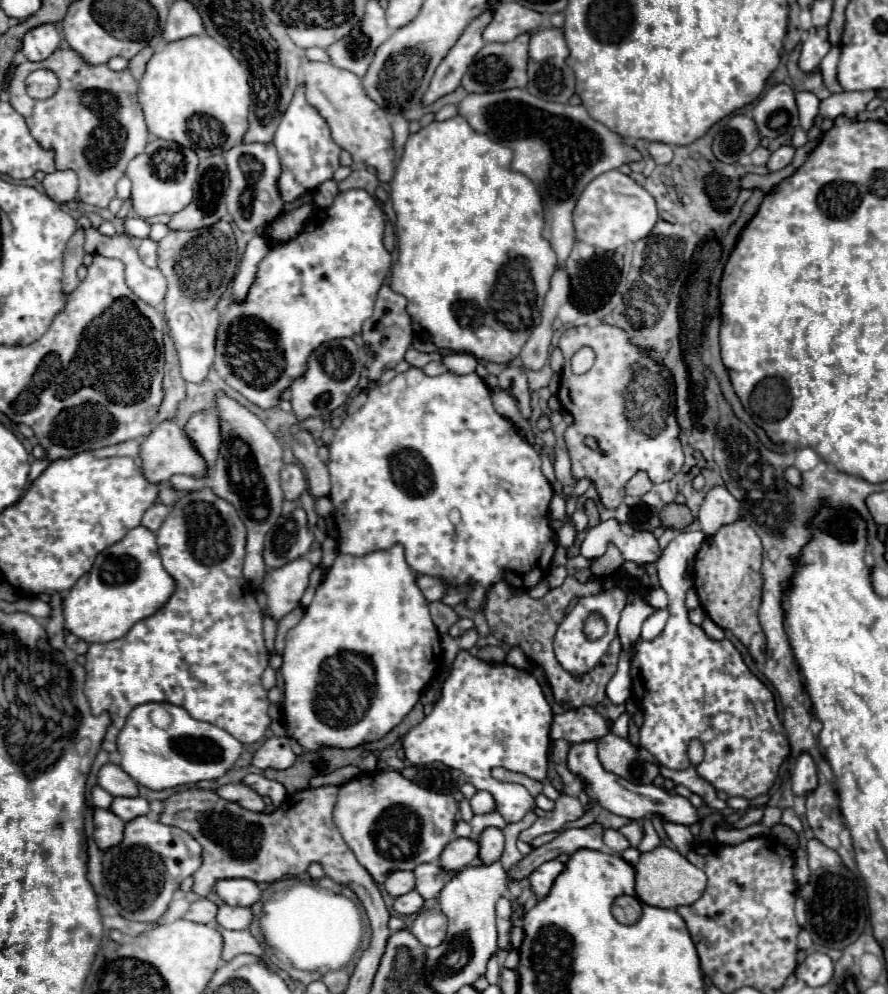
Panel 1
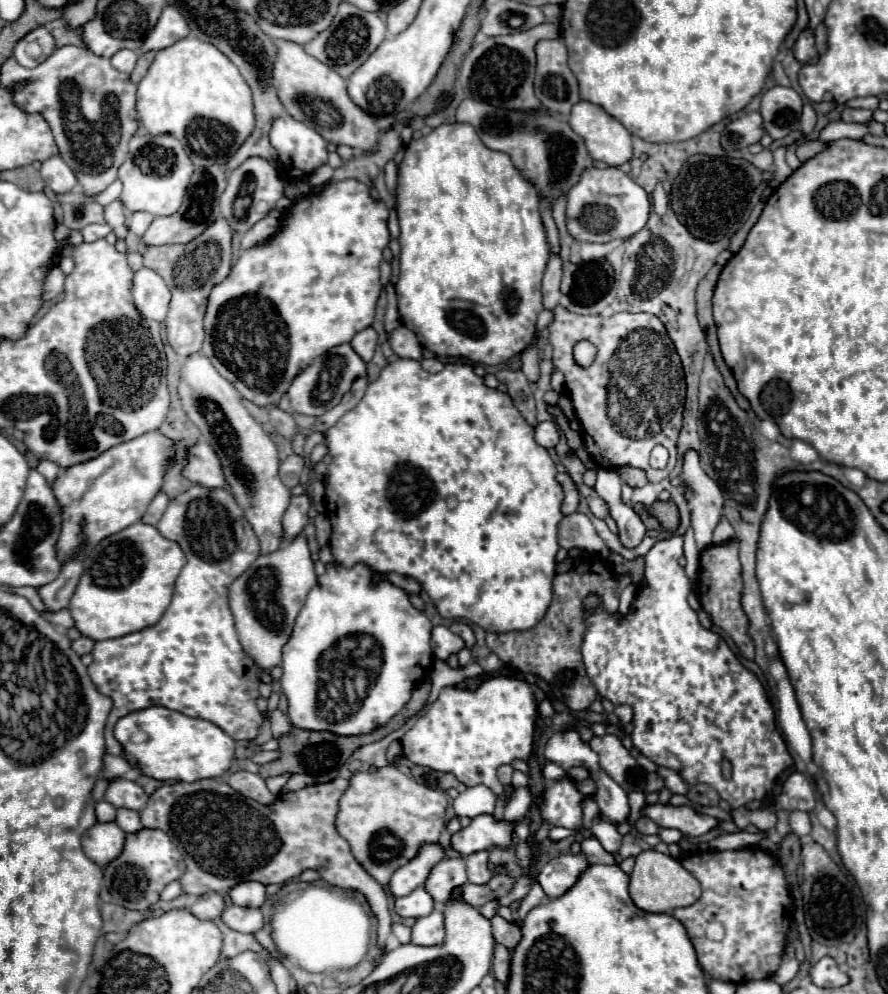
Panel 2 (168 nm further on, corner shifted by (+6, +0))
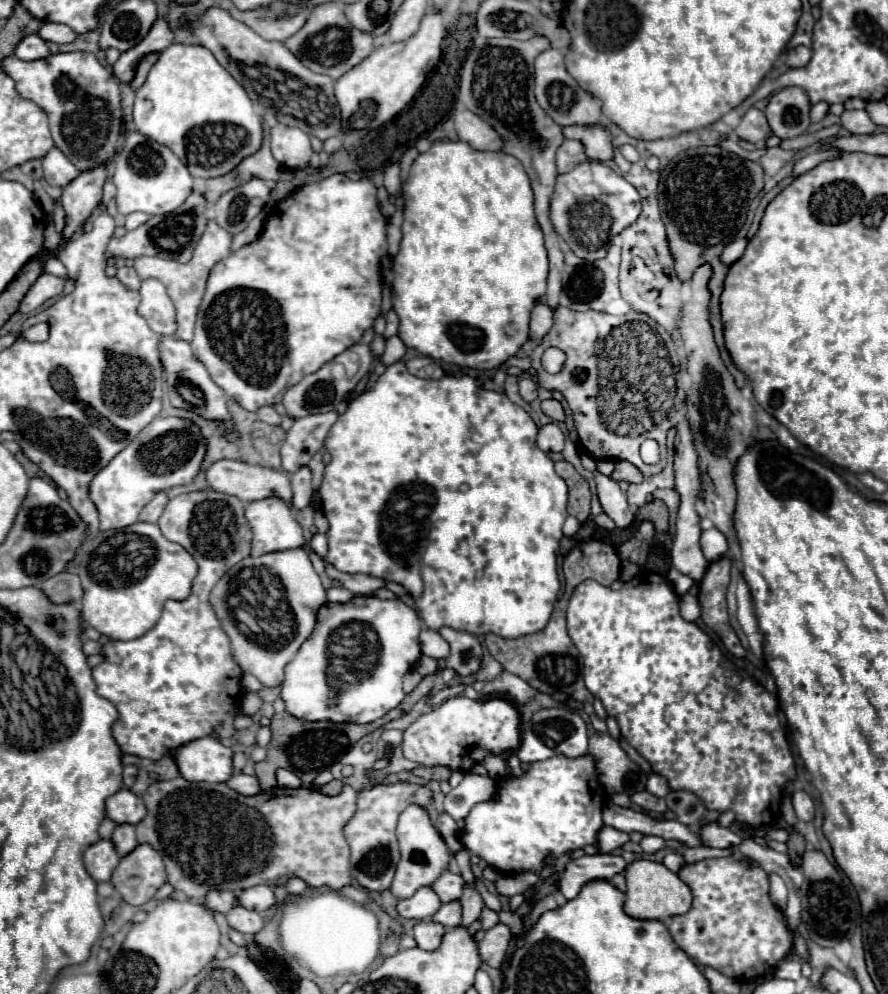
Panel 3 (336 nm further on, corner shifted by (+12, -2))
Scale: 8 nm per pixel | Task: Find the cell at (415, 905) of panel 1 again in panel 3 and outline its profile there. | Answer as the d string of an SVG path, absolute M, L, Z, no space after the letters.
M429 886L419 888L411 898L399 900L397 912L401 918L415 918L415 920L429 920L441 906L441 900Z

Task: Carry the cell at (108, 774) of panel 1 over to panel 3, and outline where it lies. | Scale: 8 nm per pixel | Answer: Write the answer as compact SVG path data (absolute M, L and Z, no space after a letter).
M121 788L119 792L115 792L113 796L107 798L105 814L115 824L121 824L121 822L137 824L137 822L141 822L141 818L145 818L145 804L131 790Z

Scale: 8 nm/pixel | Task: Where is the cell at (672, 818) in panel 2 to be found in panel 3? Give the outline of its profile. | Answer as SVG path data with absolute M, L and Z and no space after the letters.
M709 822L699 826L697 834L701 842L705 842L705 846L711 846L711 848L727 848L727 846L741 844L741 836L737 836L729 828L723 828L719 822Z

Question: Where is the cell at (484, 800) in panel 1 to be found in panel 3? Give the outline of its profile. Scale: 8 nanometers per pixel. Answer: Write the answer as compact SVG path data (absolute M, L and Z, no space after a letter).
M467 772L463 782L445 796L445 812L455 820L463 820L475 804L491 800L493 792L495 792L493 778Z

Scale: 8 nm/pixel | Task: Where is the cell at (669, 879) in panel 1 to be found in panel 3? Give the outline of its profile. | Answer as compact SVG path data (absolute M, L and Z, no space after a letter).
M635 860L625 868L627 892L625 892L625 912L639 920L669 920L675 914L685 914L691 908L693 896L689 886L667 866L651 860Z

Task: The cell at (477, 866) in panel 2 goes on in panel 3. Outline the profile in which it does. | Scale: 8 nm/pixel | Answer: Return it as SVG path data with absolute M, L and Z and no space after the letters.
M465 884L463 886L463 896L461 896L461 904L463 904L463 926L469 926L473 920L477 920L481 916L481 910L485 908L483 898L479 894L479 890L475 888L475 884Z

